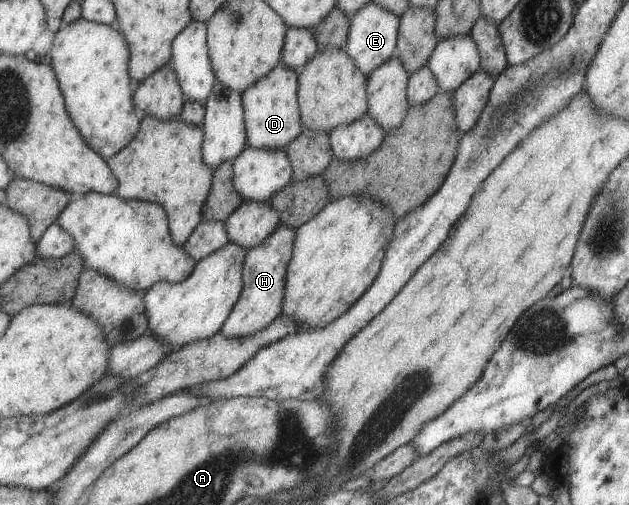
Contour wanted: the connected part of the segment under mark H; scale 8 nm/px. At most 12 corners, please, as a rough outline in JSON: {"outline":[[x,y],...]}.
{"outline":[[283,222],[243,264],[220,333],[248,337],[283,312],[297,229]]}

